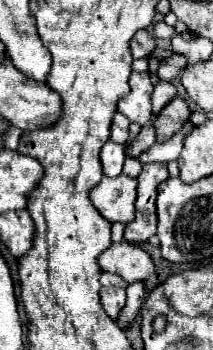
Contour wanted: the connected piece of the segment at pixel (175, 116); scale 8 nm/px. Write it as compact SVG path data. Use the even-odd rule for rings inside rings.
M174 97L156 117L154 117L154 127L156 127L156 141L166 141L174 133L182 129L182 125L188 121L190 109L184 99Z

